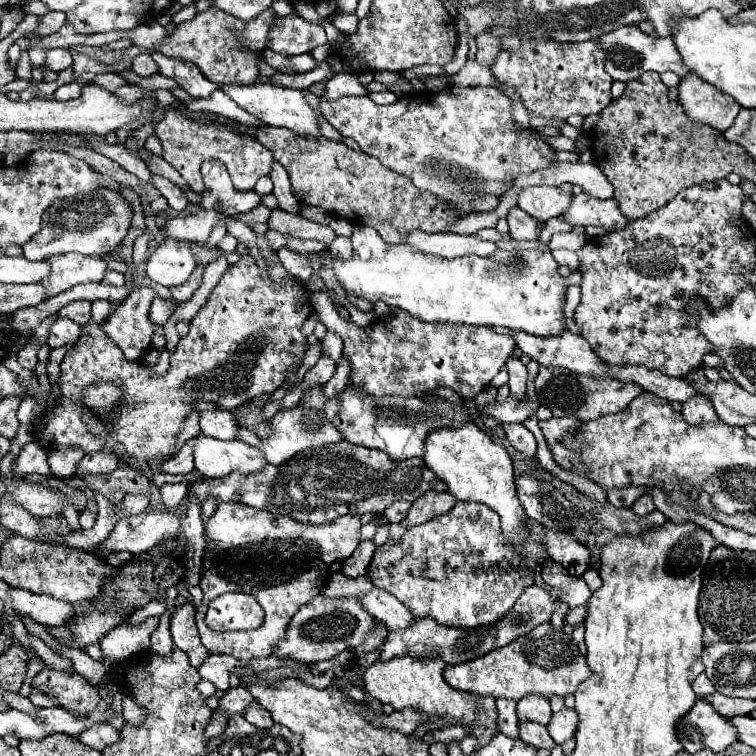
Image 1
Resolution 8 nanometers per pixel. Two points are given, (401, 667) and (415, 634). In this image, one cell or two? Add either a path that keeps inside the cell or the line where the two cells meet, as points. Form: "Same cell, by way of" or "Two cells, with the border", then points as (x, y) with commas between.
Two cells, with the border (379, 660), (388, 662), (393, 660), (393, 658), (411, 656), (413, 660), (421, 658), (429, 658), (429, 660), (441, 659), (448, 665)

